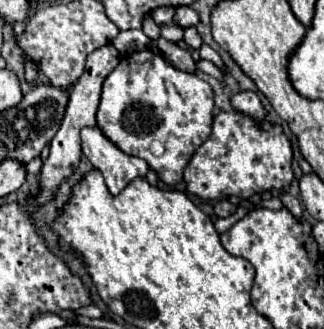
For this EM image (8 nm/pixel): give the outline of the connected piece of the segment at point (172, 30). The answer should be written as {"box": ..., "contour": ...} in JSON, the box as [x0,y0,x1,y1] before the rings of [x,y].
{"box":[161,24,184,43],"contour":[[[175,24],[161,26],[161,36],[174,43],[183,39],[183,33],[184,30]]]}

